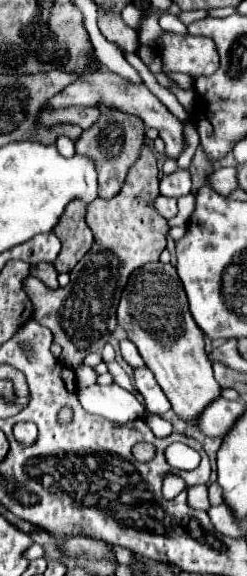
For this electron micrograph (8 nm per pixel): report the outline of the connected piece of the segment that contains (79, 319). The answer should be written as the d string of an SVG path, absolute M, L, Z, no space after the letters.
M144 145L138 163L130 169L126 183L112 199L96 199L88 205L86 223L94 233L94 245L84 259L70 271L70 283L62 289L48 289L40 279L28 277L26 291L34 303L34 319L48 327L54 335L54 343L62 347L60 363L76 369L82 359L92 351L102 351L112 331L116 329L116 309L122 289L130 273L150 261L158 261L166 247L168 221L150 207L150 201L158 197L158 167L156 157Z

